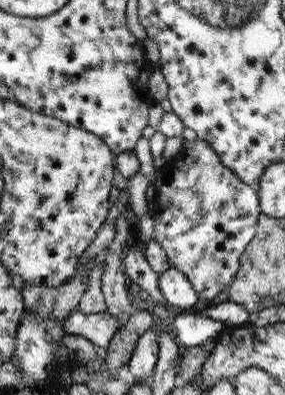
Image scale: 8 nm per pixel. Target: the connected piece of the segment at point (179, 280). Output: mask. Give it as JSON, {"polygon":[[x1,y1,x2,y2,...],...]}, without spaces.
{"polygon":[[172,265,160,273,159,289,167,305,177,307,179,314,190,313,199,299,198,292,186,275]]}

